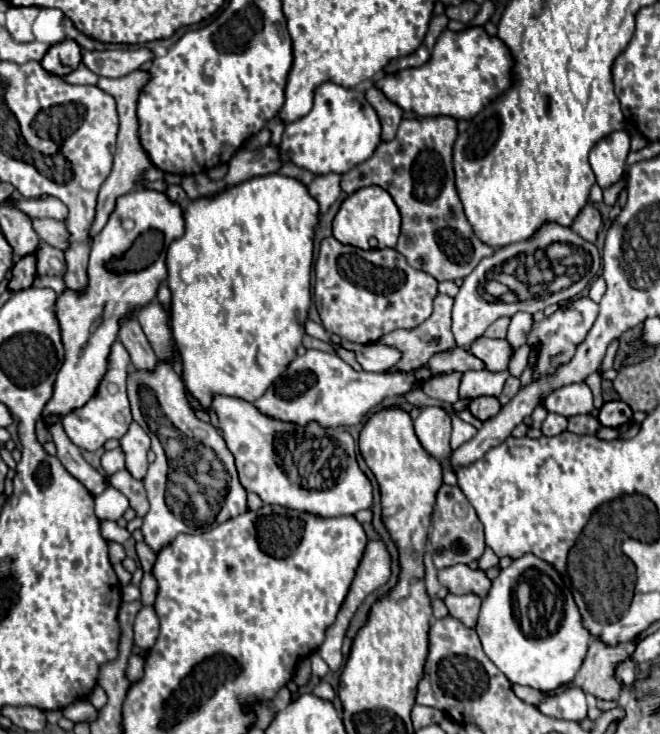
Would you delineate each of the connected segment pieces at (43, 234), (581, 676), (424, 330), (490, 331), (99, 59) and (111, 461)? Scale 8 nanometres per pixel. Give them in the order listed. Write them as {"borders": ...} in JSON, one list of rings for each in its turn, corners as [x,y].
{"borders":[[[[32,219],[32,227],[36,231],[36,235],[46,241],[52,247],[58,249],[66,249],[66,239],[68,239],[68,231],[64,221],[56,221],[56,219]]],[[[592,637],[588,655],[586,655],[574,683],[563,685],[548,694],[555,695],[568,687],[576,686],[600,699],[618,699],[618,695],[622,691],[622,683],[616,677],[616,669],[620,663],[624,663],[632,657],[634,649],[636,649],[636,639],[632,639],[628,643],[620,643],[616,647],[608,647],[600,639]]],[[[438,293],[436,299],[434,299],[434,313],[430,315],[430,319],[426,319],[422,325],[418,325],[416,329],[396,329],[388,335],[384,335],[380,341],[390,345],[390,347],[396,347],[402,351],[402,361],[392,369],[392,371],[410,371],[410,369],[418,369],[422,365],[428,363],[428,359],[438,353],[438,351],[446,351],[446,349],[452,349],[454,347],[454,337],[452,337],[452,331],[450,331],[450,313],[452,313],[452,305],[454,305],[454,299],[448,297],[448,295],[442,295]]],[[[500,317],[496,323],[492,323],[488,329],[486,329],[486,337],[494,337],[494,339],[504,339],[506,337],[506,331],[508,331],[508,325],[510,325],[510,319],[508,317]]],[[[146,47],[136,51],[82,51],[82,63],[100,77],[124,77],[152,57],[152,51]]],[[[122,447],[112,449],[112,451],[106,451],[102,455],[102,467],[106,469],[108,475],[124,469],[124,451],[122,451]]]]}

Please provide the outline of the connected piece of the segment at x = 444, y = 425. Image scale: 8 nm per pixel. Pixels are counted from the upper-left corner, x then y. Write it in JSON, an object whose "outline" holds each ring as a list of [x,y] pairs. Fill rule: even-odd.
{"outline":[[[424,407],[414,421],[416,435],[422,443],[422,447],[436,459],[446,459],[452,449],[450,449],[450,415],[442,407]]]}

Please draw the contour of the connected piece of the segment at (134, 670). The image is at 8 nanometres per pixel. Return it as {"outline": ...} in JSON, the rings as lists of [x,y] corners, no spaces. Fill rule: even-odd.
{"outline":[[[130,655],[128,667],[126,667],[126,677],[134,683],[142,677],[142,673],[144,673],[144,659],[138,657],[138,655]]]}

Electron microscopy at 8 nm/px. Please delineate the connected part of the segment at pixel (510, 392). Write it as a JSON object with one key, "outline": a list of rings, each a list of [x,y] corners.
{"outline":[[[508,377],[508,381],[506,381],[506,385],[504,385],[504,391],[502,391],[502,395],[498,397],[498,401],[502,403],[502,405],[506,405],[516,393],[518,393],[518,389],[520,389],[520,379],[518,377]]]}

